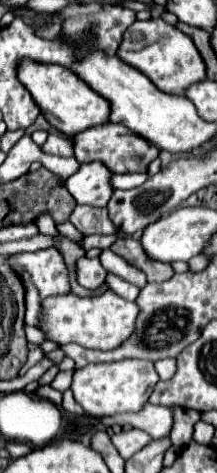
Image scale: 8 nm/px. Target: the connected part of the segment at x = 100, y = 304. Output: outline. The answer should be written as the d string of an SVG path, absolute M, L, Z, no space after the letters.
M69 293L59 297L49 297L43 301L41 329L45 331L47 339L57 341L59 345L77 343L89 349L111 351L121 347L131 337L131 333L135 331L137 315L139 315L139 307L115 293L103 293L97 297L77 297Z

